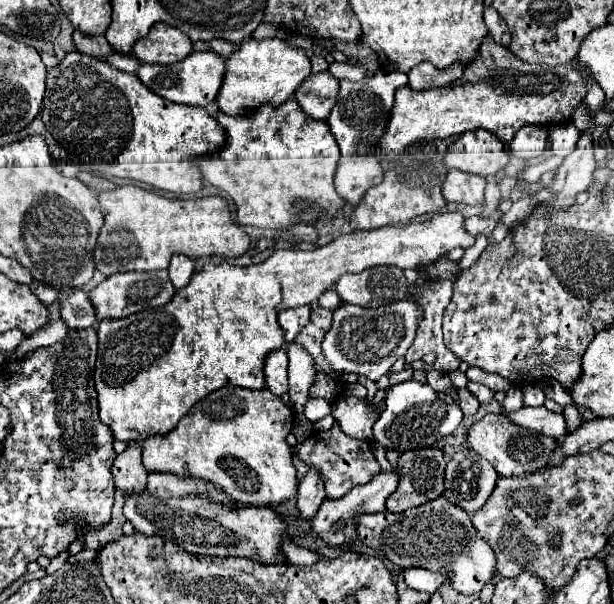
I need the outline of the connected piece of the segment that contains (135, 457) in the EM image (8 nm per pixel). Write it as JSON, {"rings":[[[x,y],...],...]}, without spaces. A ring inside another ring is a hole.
{"rings":[[[128,443],[128,449],[114,459],[112,475],[114,475],[116,491],[120,491],[122,495],[144,491],[148,471],[142,465],[140,453],[142,453],[140,443]]]}

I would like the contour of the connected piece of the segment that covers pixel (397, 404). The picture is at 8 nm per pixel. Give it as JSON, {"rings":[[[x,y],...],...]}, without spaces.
{"rings":[[[406,381],[390,387],[384,403],[386,409],[374,423],[374,439],[386,449],[394,449],[400,453],[436,445],[442,437],[454,433],[462,421],[462,411],[458,405],[442,401],[430,385],[418,381]]]}

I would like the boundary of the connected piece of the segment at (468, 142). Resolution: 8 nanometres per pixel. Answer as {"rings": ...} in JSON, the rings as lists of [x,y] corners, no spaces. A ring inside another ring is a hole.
{"rings":[[[484,129],[464,133],[456,143],[450,145],[448,153],[444,155],[448,169],[458,169],[482,177],[496,175],[508,165],[508,161],[508,147]]]}

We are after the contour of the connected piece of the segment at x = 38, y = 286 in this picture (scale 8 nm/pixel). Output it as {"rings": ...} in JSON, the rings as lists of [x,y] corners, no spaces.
{"rings":[[[34,281],[34,283],[30,285],[30,289],[32,289],[32,293],[34,293],[44,305],[52,305],[52,303],[58,299],[58,295],[60,295],[60,291],[58,291],[56,287],[44,285],[44,283],[40,283],[40,281]]]}

